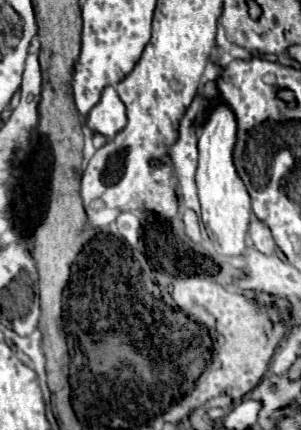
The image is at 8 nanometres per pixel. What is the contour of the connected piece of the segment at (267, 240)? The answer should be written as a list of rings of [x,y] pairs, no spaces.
[[[252,218],[252,222],[250,222],[250,242],[256,250],[260,250],[262,254],[268,254],[268,256],[274,254],[274,250],[276,250],[270,230],[262,222],[258,222],[256,218]]]

